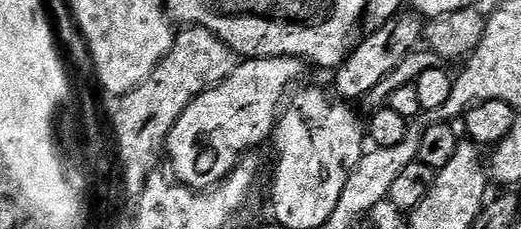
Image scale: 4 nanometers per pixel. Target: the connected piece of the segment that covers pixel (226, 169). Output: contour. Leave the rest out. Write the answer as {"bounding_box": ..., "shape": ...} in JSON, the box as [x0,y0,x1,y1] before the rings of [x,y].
{"bounding_box":[165,56,306,192],"shape":[[[294,56],[244,59],[225,81],[189,103],[165,145],[176,180],[200,192],[220,184],[243,156],[274,135],[287,88],[304,76],[305,68],[306,63]]]}

